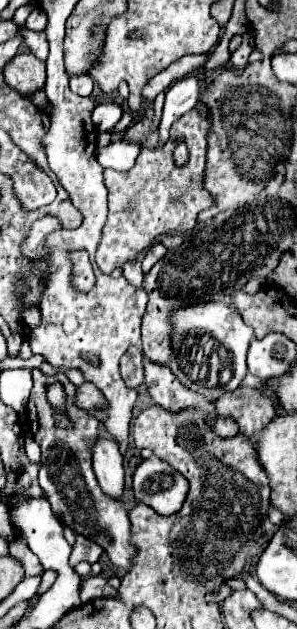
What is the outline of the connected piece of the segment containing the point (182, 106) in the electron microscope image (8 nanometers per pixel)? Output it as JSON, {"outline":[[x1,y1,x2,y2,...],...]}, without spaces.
{"outline":[[186,75,178,79,170,91,166,93,164,101,164,111,162,111,162,121,160,121,160,131,158,131,158,145,164,145,166,139,170,137,170,125,178,121,182,115,186,115,190,109,196,107,200,99,200,83,196,75]]}

